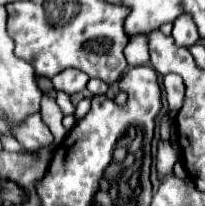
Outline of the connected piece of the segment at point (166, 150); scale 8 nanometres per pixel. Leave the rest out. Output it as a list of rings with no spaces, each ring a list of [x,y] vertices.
[[[173,138],[159,140],[159,144],[157,144],[157,172],[159,172],[159,178],[163,174],[169,174],[177,160],[179,160],[179,154],[173,148]]]

